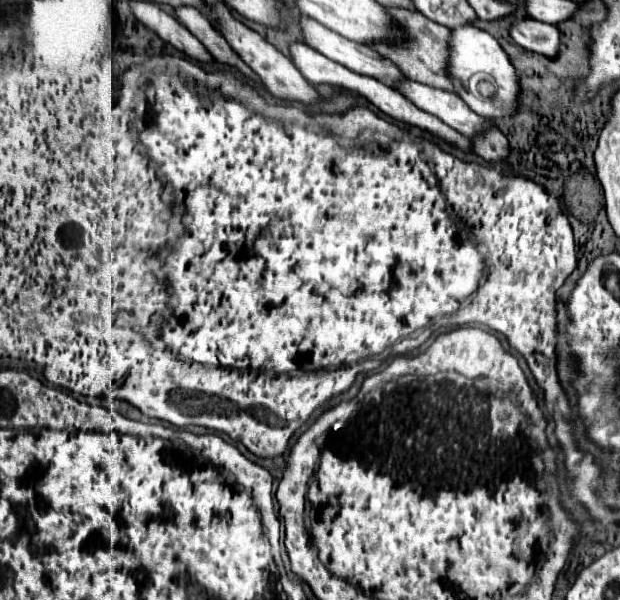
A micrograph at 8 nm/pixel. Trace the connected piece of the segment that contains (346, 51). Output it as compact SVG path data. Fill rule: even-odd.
M304 16L304 18L300 20L300 30L302 30L304 42L306 42L310 48L318 50L318 52L324 54L326 58L330 58L330 60L334 60L334 62L338 62L338 64L342 64L342 66L346 66L346 68L350 68L350 70L354 70L354 72L362 72L362 74L366 74L366 76L376 76L380 82L384 82L384 84L388 84L388 86L394 86L394 80L402 80L402 78L404 78L404 76L400 74L400 70L398 70L390 60L378 56L378 54L376 54L372 48L368 48L366 44L358 44L358 42L346 40L344 36L338 36L336 32L328 30L326 26L322 26L322 24L316 22L316 20L310 20L310 18Z

